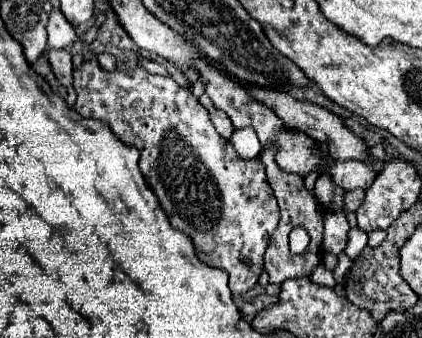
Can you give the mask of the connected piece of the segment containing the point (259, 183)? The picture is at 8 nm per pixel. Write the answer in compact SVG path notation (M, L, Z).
M92 59L74 69L74 89L78 95L74 109L82 117L106 121L110 131L124 145L132 145L140 151L140 171L146 183L158 197L172 227L192 239L198 259L210 267L224 269L230 275L232 295L244 295L250 291L264 269L262 257L280 219L278 203L266 181L266 167L262 159L240 159L230 141L216 133L208 111L192 91L180 87L172 77L150 75L142 67L134 73L104 71L98 61Z

